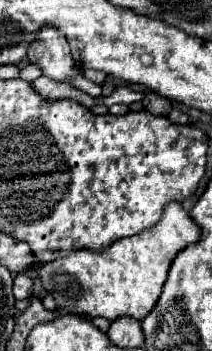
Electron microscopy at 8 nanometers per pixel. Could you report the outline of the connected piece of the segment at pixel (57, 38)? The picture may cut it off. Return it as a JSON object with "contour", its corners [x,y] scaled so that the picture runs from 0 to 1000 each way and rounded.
{"contour":[[[198,77],[189,105],[151,117],[132,140],[132,174],[189,191],[208,219],[321,236],[377,259],[406,259],[434,276],[472,276],[481,248],[396,225],[396,214],[358,197],[321,117],[283,88],[245,77]]]}

